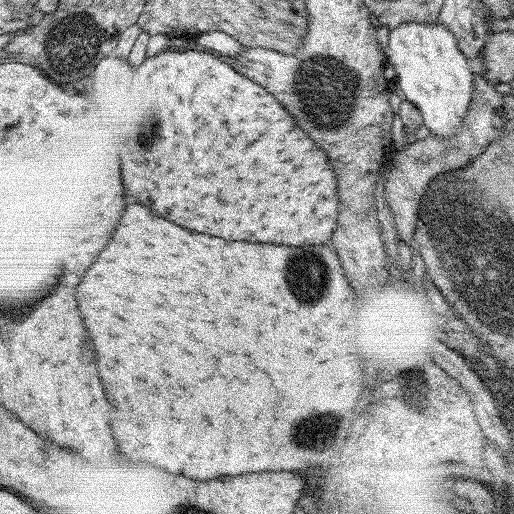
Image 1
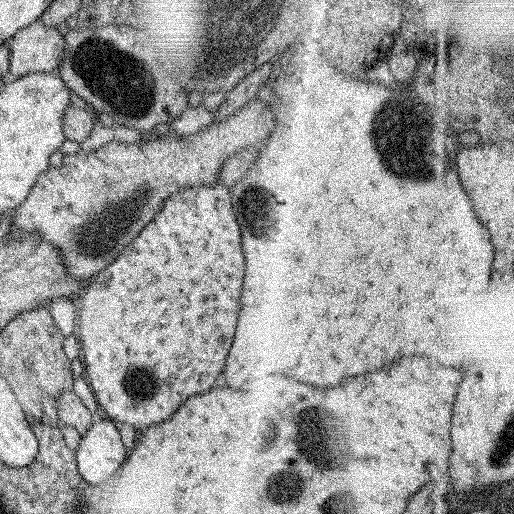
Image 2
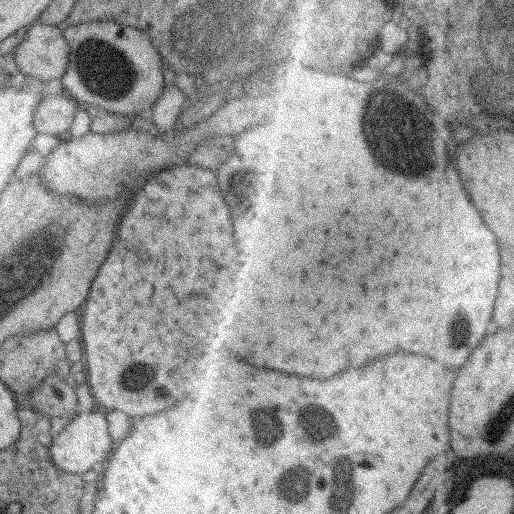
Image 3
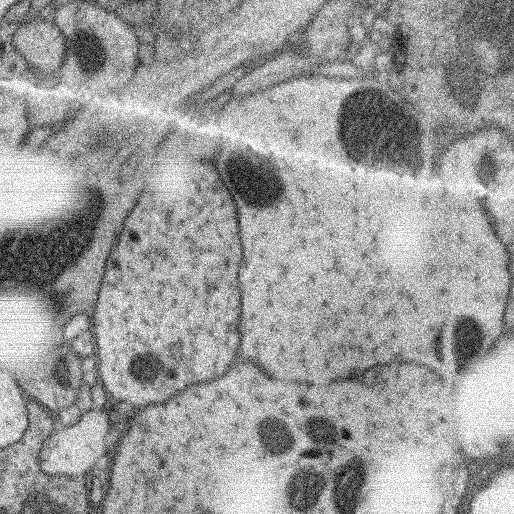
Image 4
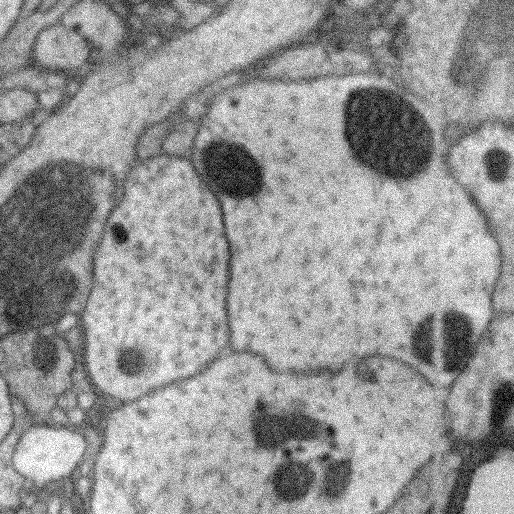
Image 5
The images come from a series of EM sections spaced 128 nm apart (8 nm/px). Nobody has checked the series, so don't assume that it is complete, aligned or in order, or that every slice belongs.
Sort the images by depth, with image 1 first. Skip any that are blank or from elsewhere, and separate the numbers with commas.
1, 2, 3, 4, 5

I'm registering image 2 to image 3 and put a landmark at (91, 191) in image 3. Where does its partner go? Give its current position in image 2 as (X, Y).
(101, 201)

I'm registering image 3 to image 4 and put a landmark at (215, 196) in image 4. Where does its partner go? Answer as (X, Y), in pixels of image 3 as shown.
(202, 203)

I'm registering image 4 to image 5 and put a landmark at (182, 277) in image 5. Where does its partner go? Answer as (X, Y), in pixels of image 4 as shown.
(193, 280)

